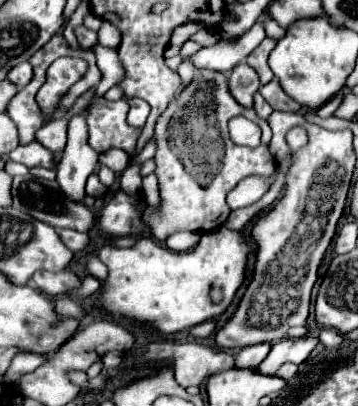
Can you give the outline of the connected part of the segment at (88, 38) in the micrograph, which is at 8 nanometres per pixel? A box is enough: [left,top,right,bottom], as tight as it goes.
[76,27,98,49]

